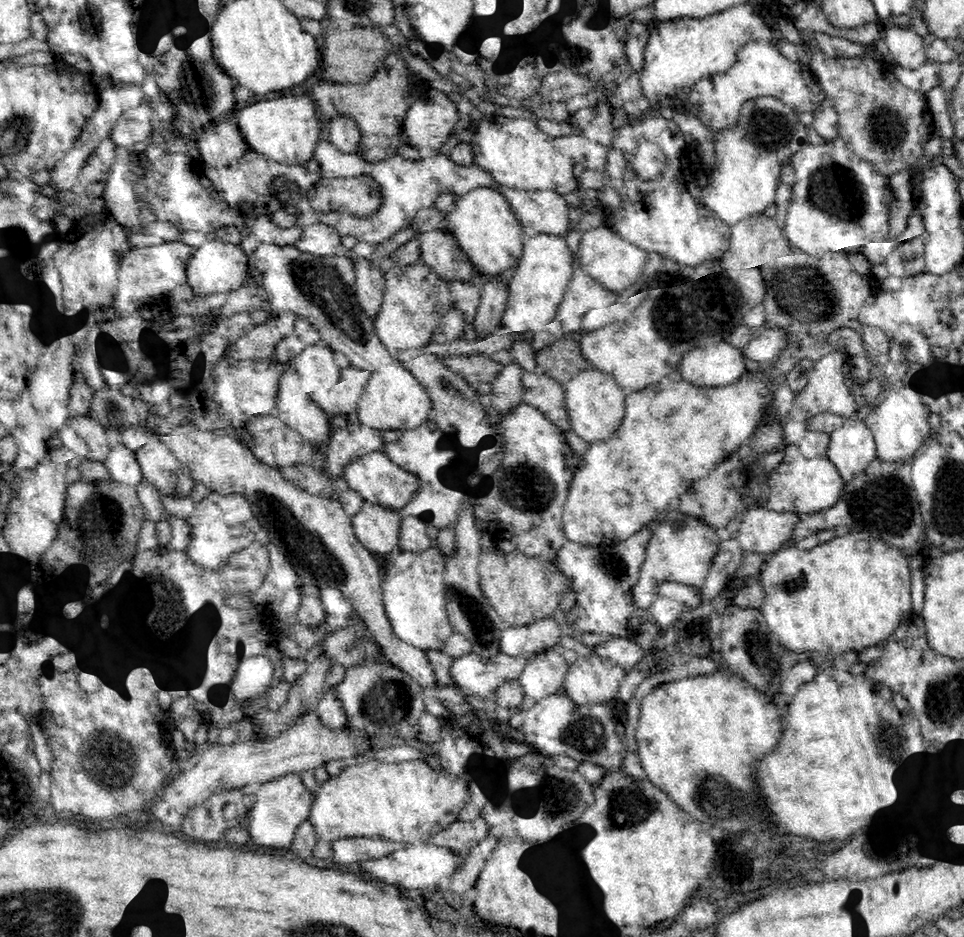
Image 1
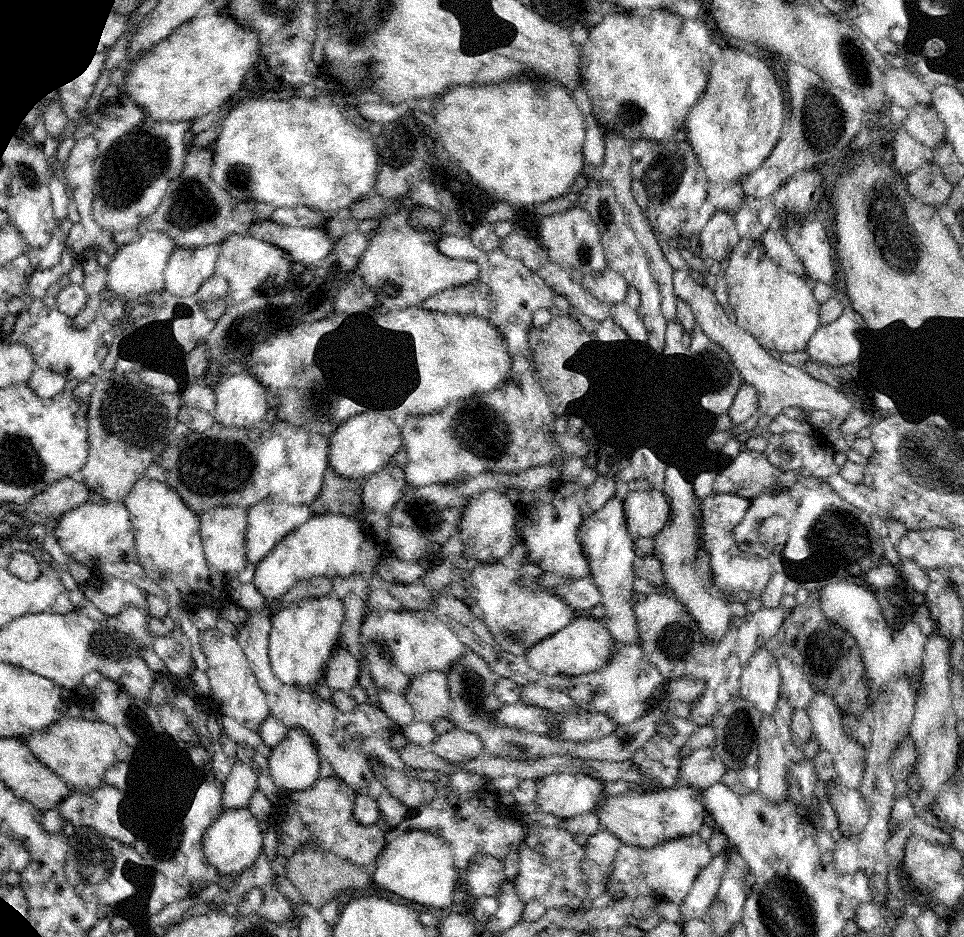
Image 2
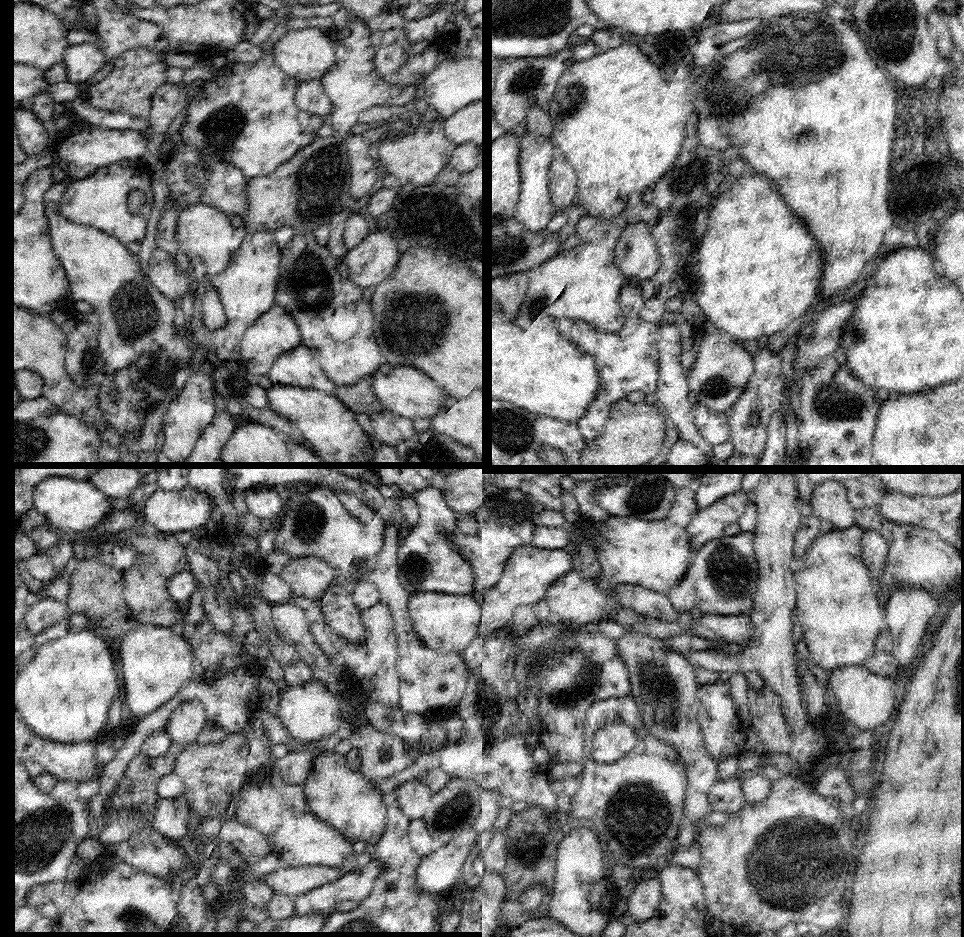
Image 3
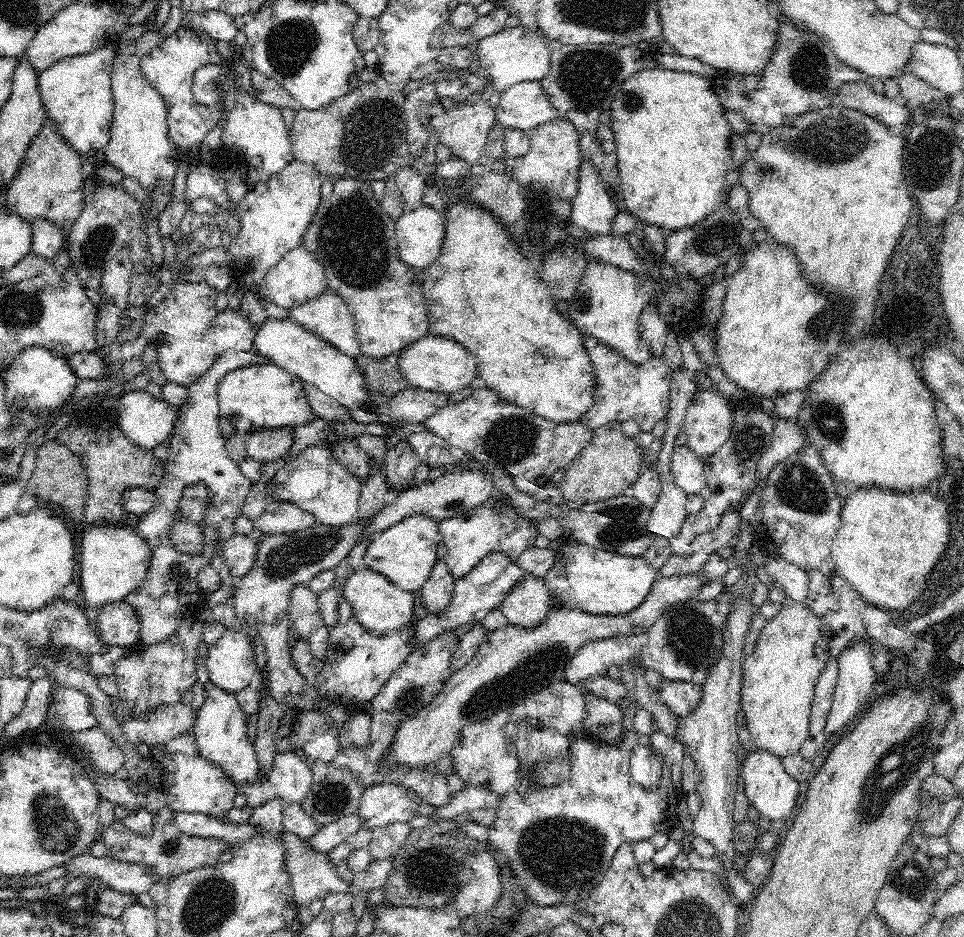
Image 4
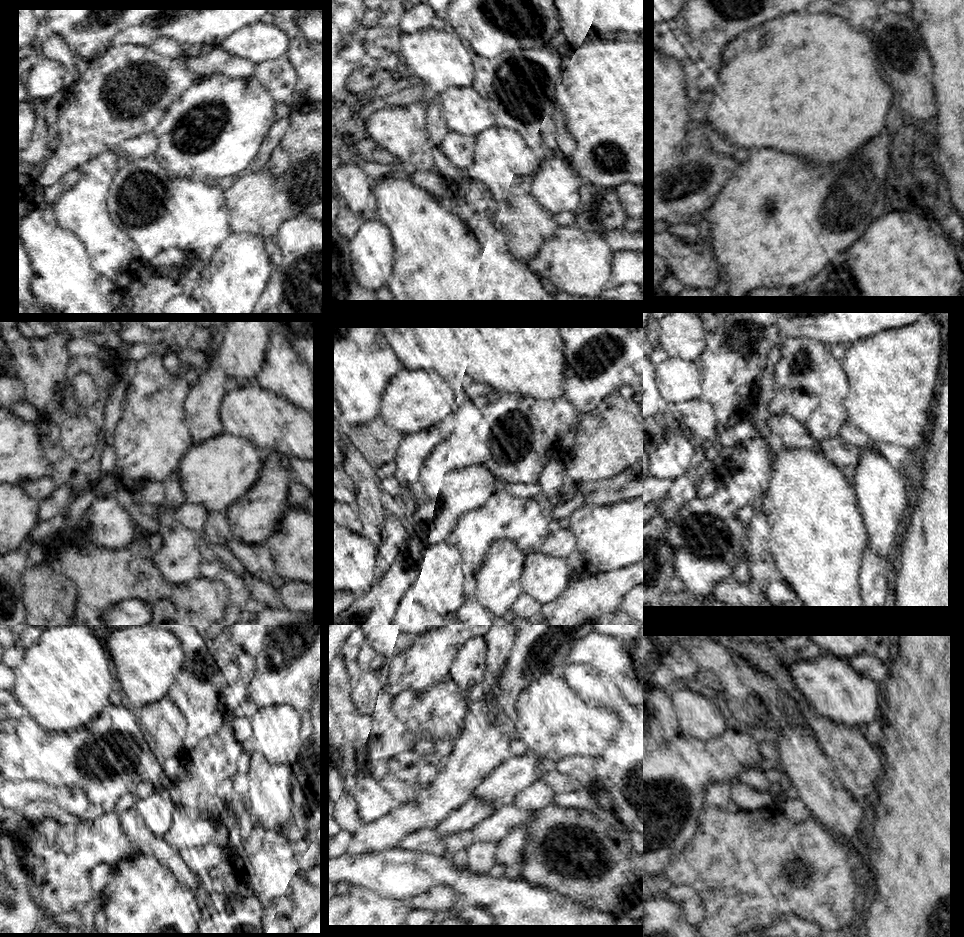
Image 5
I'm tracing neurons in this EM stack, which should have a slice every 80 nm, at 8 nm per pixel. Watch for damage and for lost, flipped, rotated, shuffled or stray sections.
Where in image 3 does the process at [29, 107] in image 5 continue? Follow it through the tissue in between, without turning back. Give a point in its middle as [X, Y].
[33, 135]

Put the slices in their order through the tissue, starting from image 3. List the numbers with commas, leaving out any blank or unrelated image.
3, 2, 4, 1, 5

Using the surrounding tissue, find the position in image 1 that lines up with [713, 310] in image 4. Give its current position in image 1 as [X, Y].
[696, 665]

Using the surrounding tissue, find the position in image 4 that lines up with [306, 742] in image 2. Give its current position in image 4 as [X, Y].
[176, 430]

